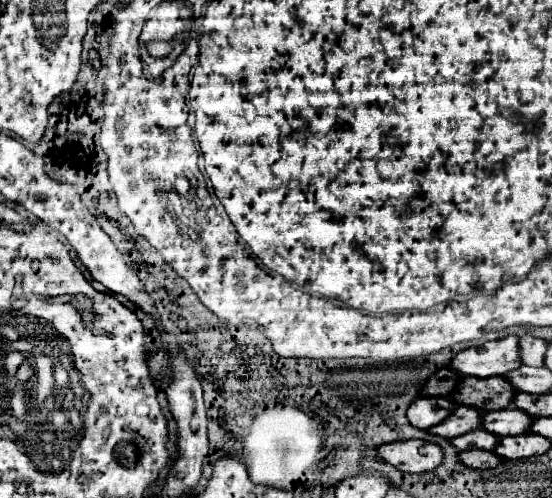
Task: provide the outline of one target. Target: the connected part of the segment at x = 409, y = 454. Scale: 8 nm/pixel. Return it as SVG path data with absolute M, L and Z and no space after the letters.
M418 439L384 443L378 447L376 457L406 473L432 471L442 463L440 447L426 441L418 441Z

